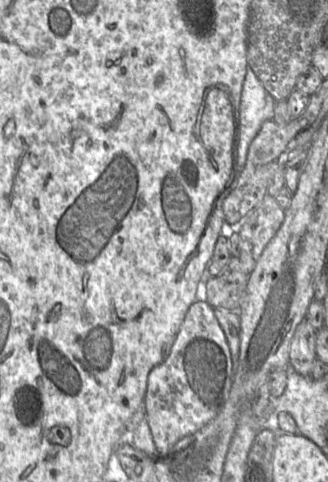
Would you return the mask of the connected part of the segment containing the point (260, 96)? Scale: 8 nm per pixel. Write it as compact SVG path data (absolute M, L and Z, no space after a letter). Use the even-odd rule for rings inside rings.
M247 67L239 107L239 128L236 145L235 181L243 170L249 146L267 120L265 97L268 93L253 70Z

